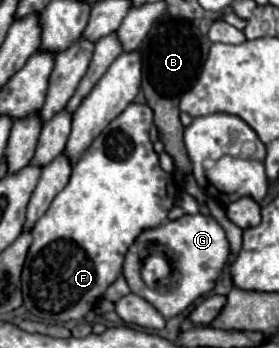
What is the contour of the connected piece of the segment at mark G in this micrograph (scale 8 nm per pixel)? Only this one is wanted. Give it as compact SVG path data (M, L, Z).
M183 215L177 221L167 221L155 229L145 231L143 235L151 235L147 237L147 241L159 241L161 245L169 247L175 255L175 267L179 271L179 283L173 289L167 291L157 291L145 285L145 281L141 279L141 257L139 257L139 241L129 249L127 257L125 257L125 265L123 265L123 275L131 287L131 291L135 295L141 295L145 301L149 301L165 319L171 319L175 315L181 315L195 299L207 295L213 287L217 277L221 275L227 259L229 259L229 241L227 235L223 231L223 227L211 217L211 215Z

